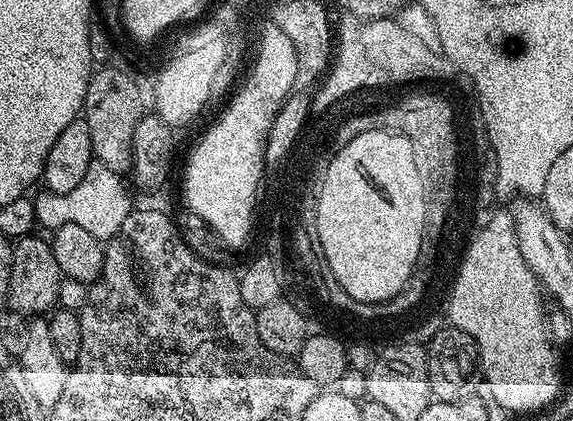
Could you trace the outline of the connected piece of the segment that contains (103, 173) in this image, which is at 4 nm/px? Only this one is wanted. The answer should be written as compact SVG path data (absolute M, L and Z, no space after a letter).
M95 160L87 168L87 176L83 176L83 181L76 188L71 188L71 192L41 192L41 195L33 198L37 226L46 226L46 231L52 232L63 224L75 224L86 232L91 232L91 236L102 240L115 236L115 232L119 232L119 227L123 225L123 220L127 220L131 209L129 194L121 181L122 175L111 172L111 168Z

